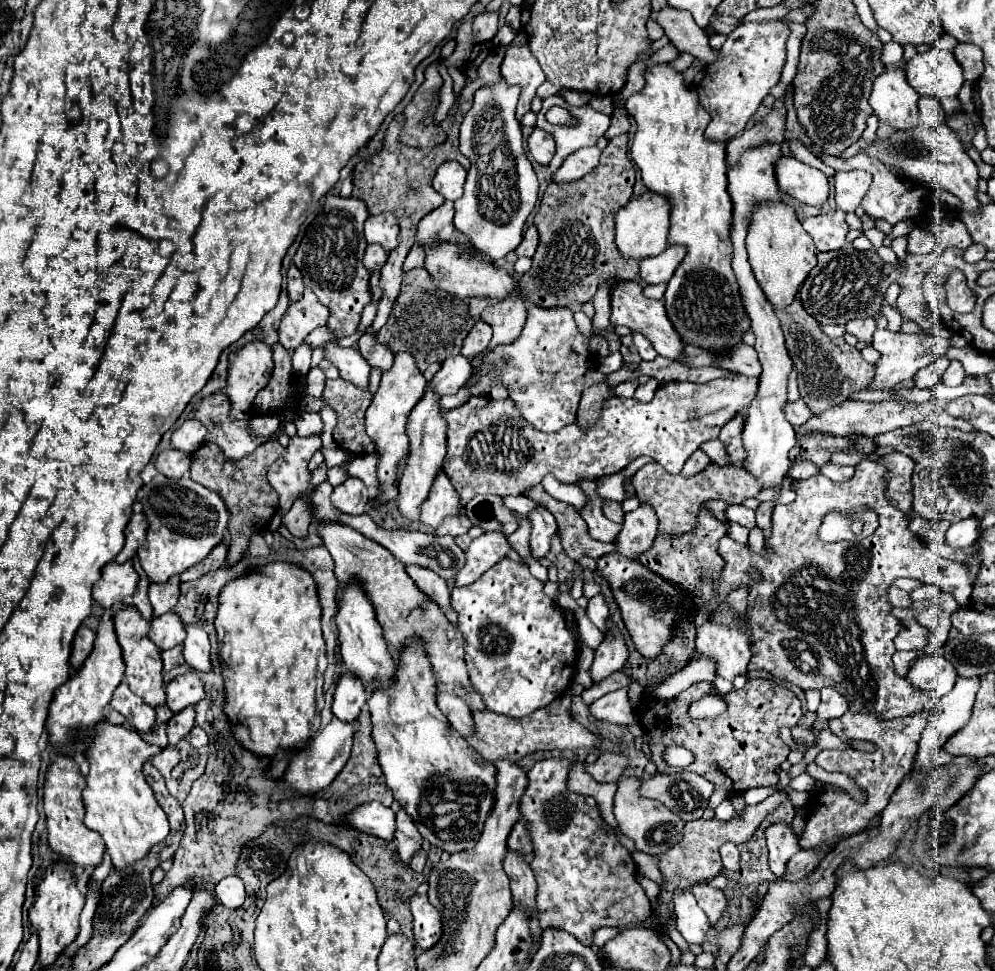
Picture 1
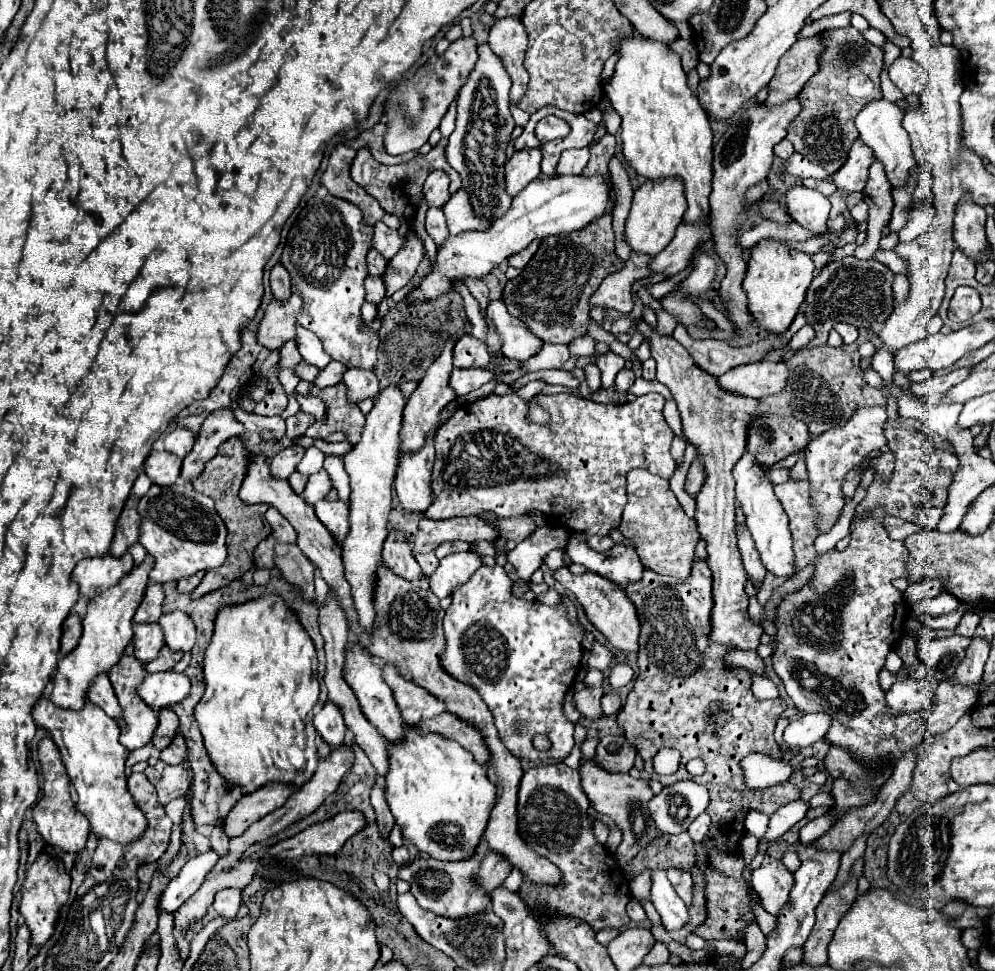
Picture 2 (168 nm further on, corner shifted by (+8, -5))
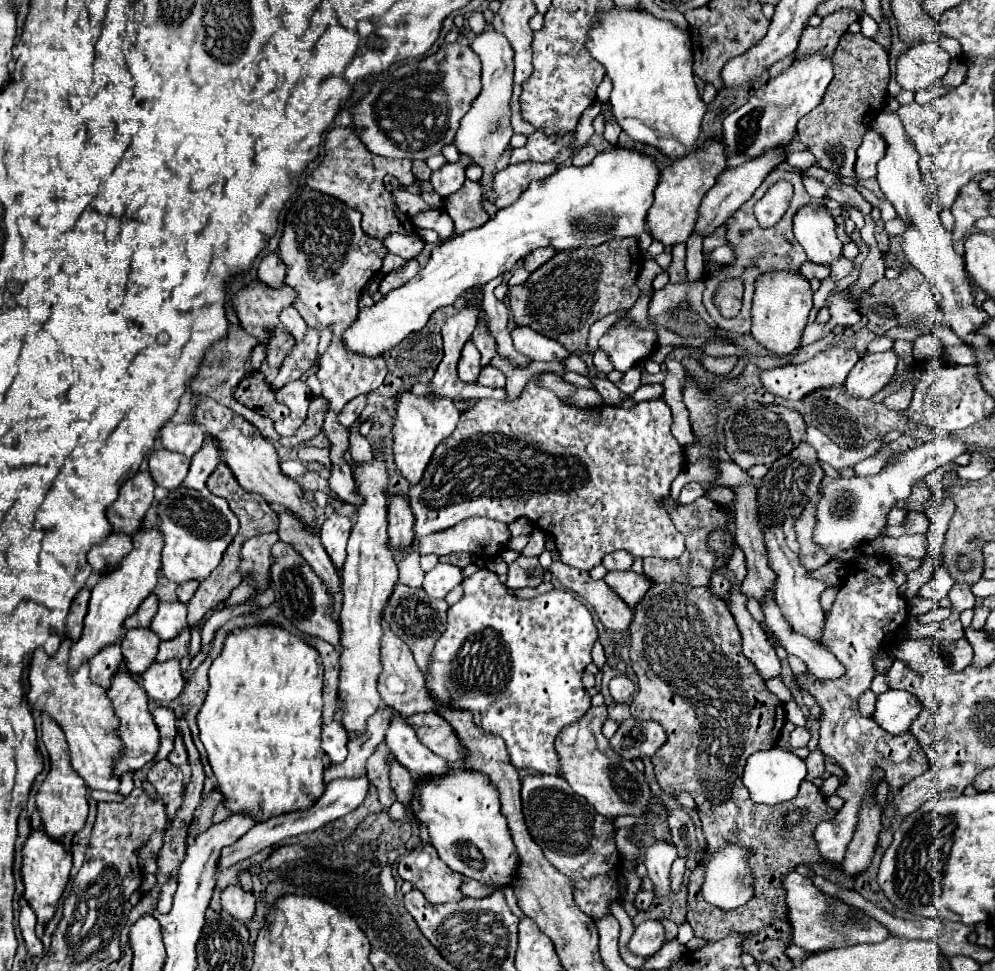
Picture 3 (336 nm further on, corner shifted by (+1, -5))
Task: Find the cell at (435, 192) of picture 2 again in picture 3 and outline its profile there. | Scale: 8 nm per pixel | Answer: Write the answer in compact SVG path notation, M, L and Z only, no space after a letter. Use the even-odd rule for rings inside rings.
M464 156L458 164L444 164L440 170L432 172L432 178L430 178L430 184L432 188L442 196L450 196L454 192L458 192L464 184L464 168L470 164L470 160Z

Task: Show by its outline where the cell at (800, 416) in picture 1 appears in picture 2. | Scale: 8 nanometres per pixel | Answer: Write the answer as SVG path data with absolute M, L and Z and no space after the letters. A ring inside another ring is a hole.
M637 322L637 330L649 336L651 356L657 362L655 378L665 384L679 408L681 424L685 440L697 448L697 458L703 460L705 482L695 496L697 510L695 522L699 536L707 542L707 564L713 572L713 628L711 640L719 644L735 644L741 650L755 650L759 646L759 638L763 628L755 624L749 614L749 596L745 594L747 576L741 568L741 554L737 552L737 534L735 534L735 480L731 476L731 468L745 452L745 432L749 428L749 418L759 412L759 402L755 398L747 398L741 394L727 392L719 386L717 378L703 372L691 354L675 340L659 336L655 330L647 326L647 322Z

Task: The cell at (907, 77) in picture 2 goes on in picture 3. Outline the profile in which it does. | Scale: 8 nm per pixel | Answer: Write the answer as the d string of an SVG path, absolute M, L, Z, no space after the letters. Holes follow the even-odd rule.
M922 42L898 58L896 80L904 90L918 92L940 80L950 62L951 56L936 42Z

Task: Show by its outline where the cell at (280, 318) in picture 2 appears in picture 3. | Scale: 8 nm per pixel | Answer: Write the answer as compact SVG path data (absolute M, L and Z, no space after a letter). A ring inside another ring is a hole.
M254 282L240 290L232 302L242 328L260 344L268 344L280 324L280 312L292 306L294 298L296 294L288 286L274 290L262 282Z

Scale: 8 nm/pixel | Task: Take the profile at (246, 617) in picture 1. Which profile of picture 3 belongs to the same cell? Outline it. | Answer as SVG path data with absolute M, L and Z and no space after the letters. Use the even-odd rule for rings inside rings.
M278 624L236 628L228 634L220 656L212 662L208 678L210 690L196 722L226 806L232 812L250 814L258 822L284 812L310 808L324 792L324 752L336 764L348 756L348 732L344 732L340 720L322 726L322 662L316 648Z

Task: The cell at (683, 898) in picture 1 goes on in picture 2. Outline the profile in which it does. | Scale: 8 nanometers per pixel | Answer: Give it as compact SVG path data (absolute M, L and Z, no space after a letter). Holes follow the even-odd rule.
M653 870L651 872L651 890L649 890L649 902L655 906L655 910L661 916L661 922L667 930L679 930L685 926L689 914L685 902L673 892L673 886L669 884L665 870Z

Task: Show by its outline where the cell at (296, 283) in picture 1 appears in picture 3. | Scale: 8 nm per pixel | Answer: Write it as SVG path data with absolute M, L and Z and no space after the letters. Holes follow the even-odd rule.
M268 254L258 266L258 278L272 288L284 286L284 276L286 276L286 268L284 262L278 258L278 254Z

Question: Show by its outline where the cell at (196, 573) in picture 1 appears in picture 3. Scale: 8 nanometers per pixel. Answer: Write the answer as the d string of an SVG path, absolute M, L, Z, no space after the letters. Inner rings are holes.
M190 580L190 582L184 582L184 584L180 584L178 586L178 590L176 590L176 594L178 594L178 600L180 602L188 602L192 596L194 596L194 592L196 592L196 588L198 588L198 580Z

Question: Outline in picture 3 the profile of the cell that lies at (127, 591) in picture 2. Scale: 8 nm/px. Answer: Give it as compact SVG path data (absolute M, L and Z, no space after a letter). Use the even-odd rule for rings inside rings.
M156 528L152 530L138 530L134 536L134 550L108 574L102 574L96 588L90 596L88 614L84 618L84 632L78 642L70 648L70 672L76 672L84 662L88 662L100 648L106 648L108 644L116 644L122 640L124 620L140 608L140 604L152 594L152 590L158 584L158 572L162 564L162 536Z

